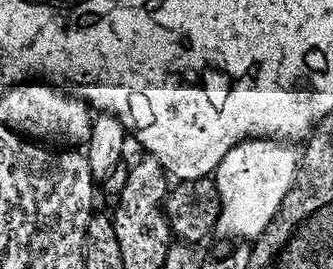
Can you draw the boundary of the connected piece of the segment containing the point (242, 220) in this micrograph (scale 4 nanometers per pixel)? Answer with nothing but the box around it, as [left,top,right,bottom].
[214,138,298,242]

